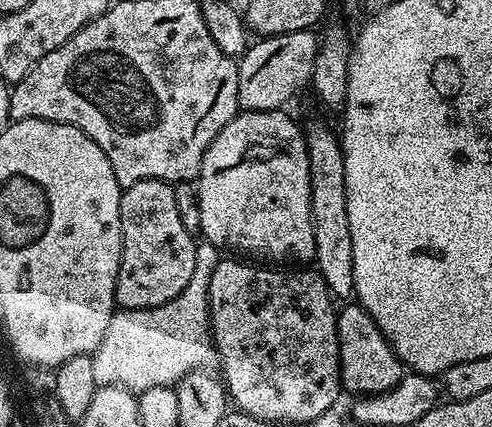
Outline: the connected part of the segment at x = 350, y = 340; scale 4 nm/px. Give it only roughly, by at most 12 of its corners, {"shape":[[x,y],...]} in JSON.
{"shape":[[360,304],[337,310],[343,390],[396,387],[404,366]]}

